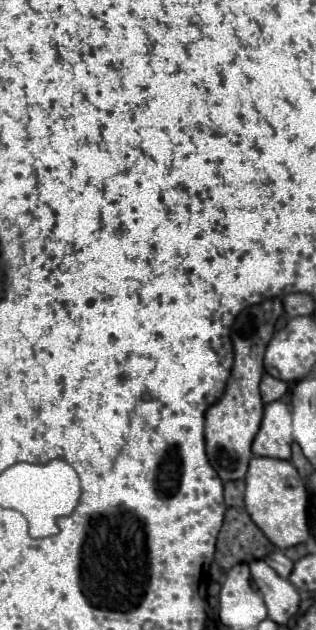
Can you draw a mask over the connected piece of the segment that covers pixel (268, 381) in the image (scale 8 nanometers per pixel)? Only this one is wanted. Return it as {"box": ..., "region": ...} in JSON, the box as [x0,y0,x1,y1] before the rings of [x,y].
{"box":[260,374,288,404],"region":[[[264,374],[262,376],[262,382],[260,382],[260,392],[262,392],[262,400],[268,404],[268,402],[274,402],[274,400],[280,400],[284,394],[286,394],[288,386],[286,382],[280,382],[276,378],[272,378],[270,374]]]}

